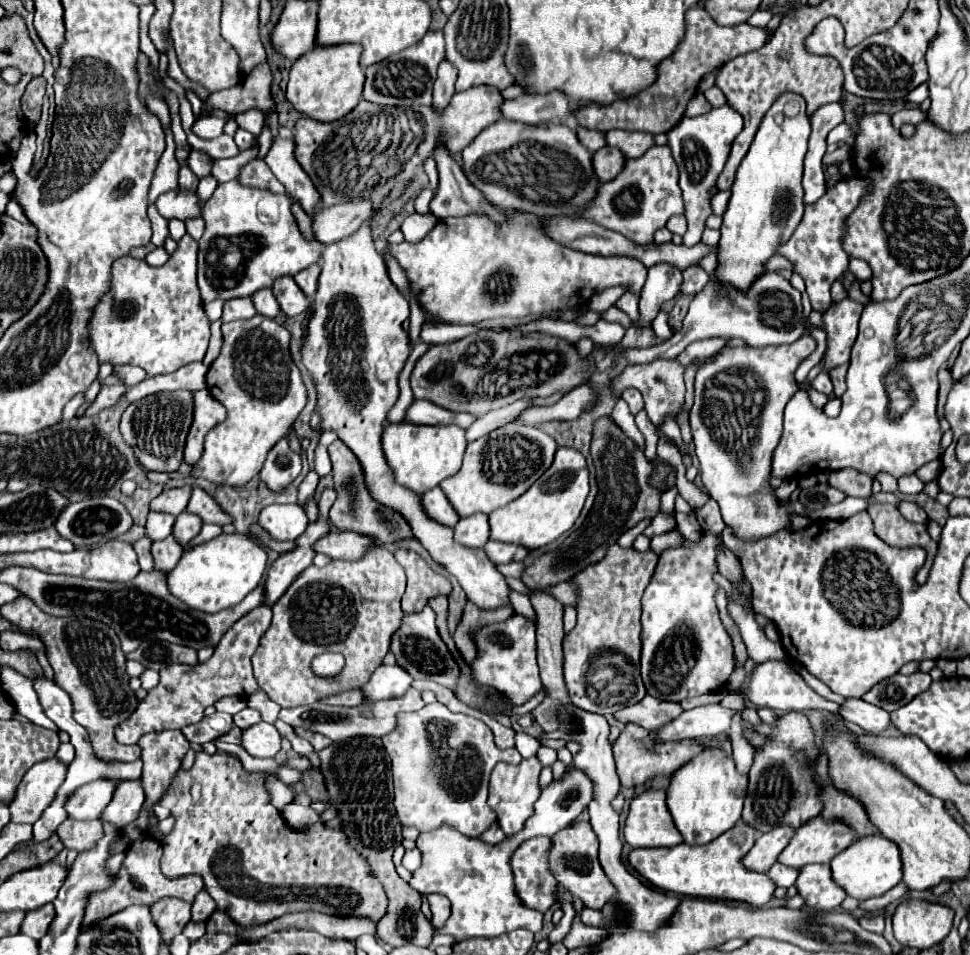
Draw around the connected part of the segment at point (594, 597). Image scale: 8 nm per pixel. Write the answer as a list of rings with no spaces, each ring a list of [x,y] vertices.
[[[613,544],[603,560],[597,564],[589,564],[589,568],[583,568],[577,576],[573,576],[575,592],[577,592],[577,626],[573,632],[565,634],[563,638],[563,674],[567,692],[573,704],[587,712],[599,712],[603,716],[611,716],[619,712],[625,706],[637,704],[645,696],[645,686],[639,676],[639,654],[641,654],[641,596],[647,588],[659,556],[653,550],[637,552],[631,546],[623,548],[619,544]]]

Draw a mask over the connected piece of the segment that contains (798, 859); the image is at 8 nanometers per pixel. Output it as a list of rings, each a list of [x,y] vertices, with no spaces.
[[[813,818],[795,832],[787,848],[779,854],[779,862],[797,870],[807,864],[829,864],[855,840],[855,832],[843,822]]]

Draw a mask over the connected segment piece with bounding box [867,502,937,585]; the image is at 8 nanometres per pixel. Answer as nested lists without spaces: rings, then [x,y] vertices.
[[[871,502],[867,508],[877,536],[895,548],[913,548],[919,546],[927,552],[927,560],[916,574],[915,580],[922,585],[926,582],[929,571],[933,565],[933,556],[937,552],[937,542],[933,542],[925,530],[923,524],[913,524],[907,522],[899,510],[893,504],[881,504],[881,502]]]

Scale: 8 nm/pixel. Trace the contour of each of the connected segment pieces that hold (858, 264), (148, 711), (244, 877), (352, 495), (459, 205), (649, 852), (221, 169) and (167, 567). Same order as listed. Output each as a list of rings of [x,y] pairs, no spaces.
[[[851,258],[851,260],[849,260],[849,270],[851,270],[861,282],[871,278],[871,268],[869,268],[863,260],[855,260],[855,258]]]
[[[259,606],[229,628],[229,632],[221,638],[209,662],[197,666],[181,666],[181,664],[165,666],[159,672],[161,676],[159,684],[147,690],[145,700],[139,702],[139,706],[127,720],[117,724],[115,740],[119,744],[135,744],[147,732],[183,728],[187,724],[199,722],[203,718],[203,710],[215,704],[223,696],[235,694],[247,698],[249,694],[253,694],[259,688],[259,684],[251,670],[251,656],[255,654],[259,638],[265,634],[269,624],[271,624],[271,608]]]
[[[195,754],[191,770],[181,770],[173,776],[169,792],[161,796],[161,806],[169,808],[175,826],[173,834],[163,838],[161,870],[169,878],[185,874],[201,874],[205,890],[217,902],[217,910],[225,912],[243,926],[263,924],[289,912],[315,910],[335,916],[369,916],[379,922],[387,912],[387,896],[381,884],[371,876],[367,862],[349,846],[339,830],[329,830],[323,824],[313,824],[305,830],[293,830],[283,820],[281,812],[269,804],[269,794],[263,786],[263,772],[247,772],[237,756],[229,754]]]
[[[335,440],[329,446],[329,456],[331,456],[331,464],[333,464],[333,482],[335,482],[335,492],[337,492],[337,500],[329,512],[333,526],[337,526],[339,530],[373,536],[381,544],[395,544],[399,540],[415,538],[413,532],[409,530],[409,522],[397,510],[385,508],[381,502],[377,502],[371,496],[371,492],[365,484],[361,462],[357,460],[357,456],[353,456],[353,452],[341,440]]]
[[[439,140],[435,152],[435,162],[437,162],[437,172],[439,172],[439,186],[437,192],[429,204],[429,212],[435,218],[447,218],[447,216],[463,216],[469,212],[485,212],[493,220],[501,222],[503,216],[489,206],[487,202],[481,204],[481,192],[465,180],[465,172],[461,172],[461,166],[453,160],[449,148]]]
[[[739,820],[729,832],[705,846],[689,846],[683,842],[673,848],[635,848],[629,852],[627,860],[651,886],[659,890],[705,900],[743,902],[761,908],[773,896],[775,884],[767,878],[767,874],[751,872],[741,864],[741,858],[749,852],[753,842],[755,830]]]
[[[255,136],[255,146],[240,152],[235,157],[215,160],[211,174],[217,179],[219,184],[234,180],[239,175],[240,169],[247,162],[257,158],[257,154],[259,154],[259,146],[257,146],[257,136]]]
[[[169,536],[167,540],[153,542],[153,546],[151,546],[153,570],[155,572],[171,572],[171,568],[179,562],[181,552],[183,552],[183,546],[179,546],[173,536]]]

